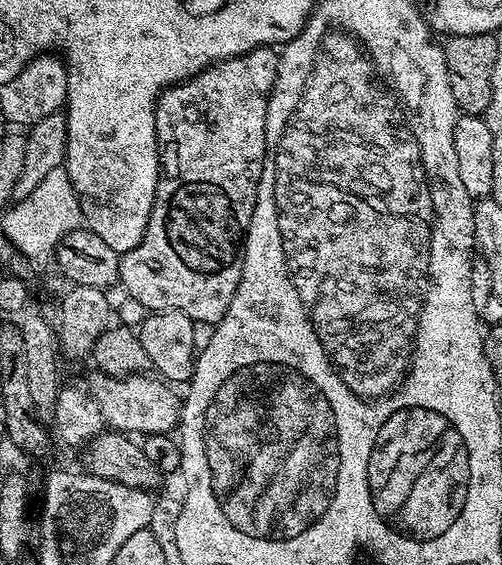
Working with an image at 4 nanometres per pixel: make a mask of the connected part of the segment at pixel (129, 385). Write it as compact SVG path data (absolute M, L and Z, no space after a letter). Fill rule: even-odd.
M94 373L88 382L88 390L96 405L100 405L100 413L106 419L107 428L145 437L165 435L179 426L183 400L174 392L177 390L157 374L139 373L119 377Z

